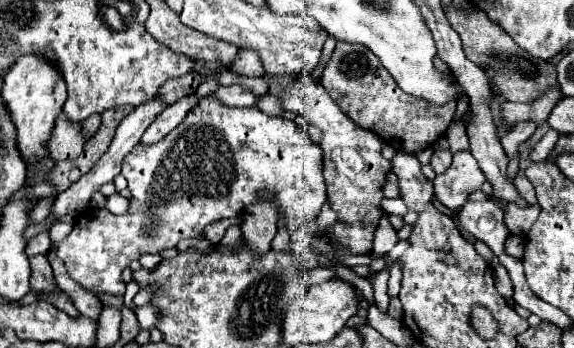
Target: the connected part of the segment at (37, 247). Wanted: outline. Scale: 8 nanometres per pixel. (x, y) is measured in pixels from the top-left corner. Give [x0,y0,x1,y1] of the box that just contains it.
[27,233,51,257]

